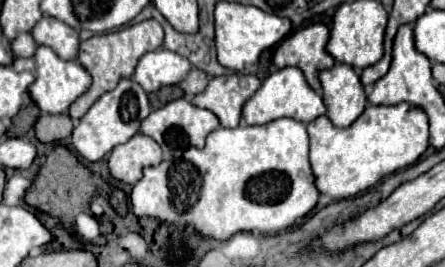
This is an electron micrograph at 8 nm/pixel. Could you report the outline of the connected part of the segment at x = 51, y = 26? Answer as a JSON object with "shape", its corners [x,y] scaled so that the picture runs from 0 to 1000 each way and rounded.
{"shape":[[[97,60],[70,112],[83,165],[101,165],[128,195],[142,225],[169,225],[178,202],[178,120],[137,75]]]}

